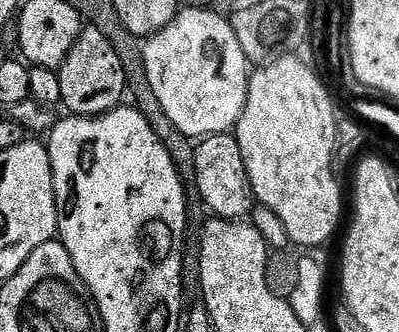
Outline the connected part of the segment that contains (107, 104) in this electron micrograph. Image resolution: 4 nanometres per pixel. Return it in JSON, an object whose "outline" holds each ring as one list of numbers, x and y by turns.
{"outline":[[88,25,79,35,78,42,57,71,59,94,75,116,96,116,117,109,129,90,129,75,123,67,123,57,96,26]]}

